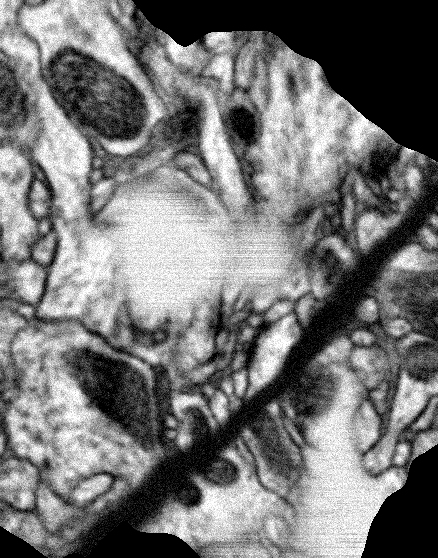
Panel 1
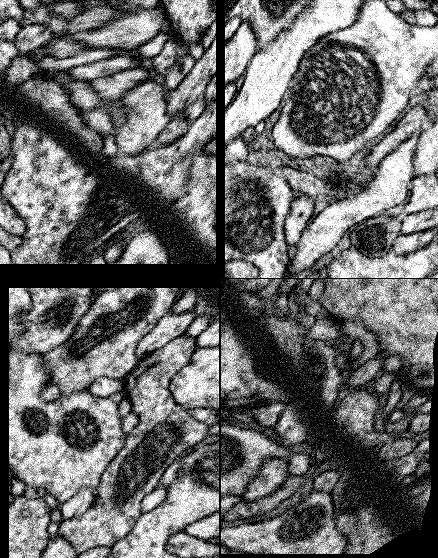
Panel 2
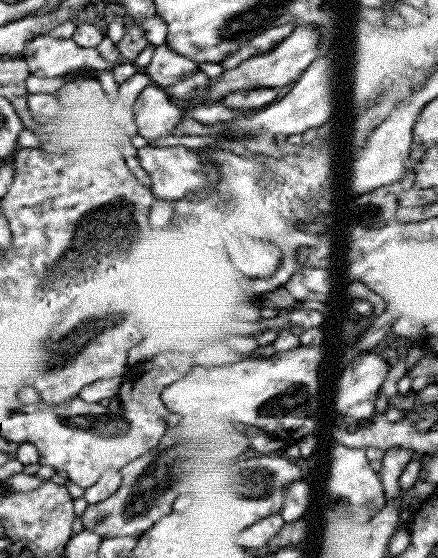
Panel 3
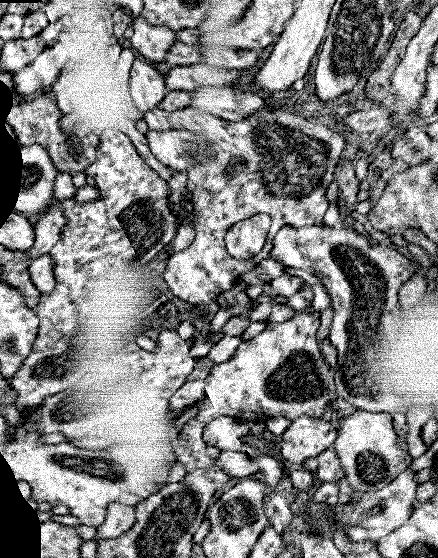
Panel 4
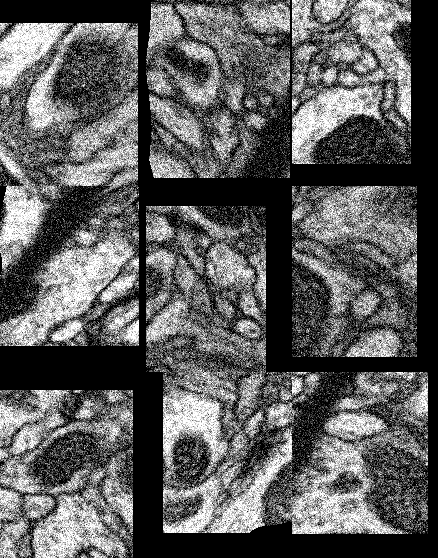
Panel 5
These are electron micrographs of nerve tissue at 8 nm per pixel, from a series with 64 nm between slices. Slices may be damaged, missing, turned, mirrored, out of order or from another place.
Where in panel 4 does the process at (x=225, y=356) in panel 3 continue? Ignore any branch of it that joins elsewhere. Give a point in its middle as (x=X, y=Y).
(x=222, y=353)

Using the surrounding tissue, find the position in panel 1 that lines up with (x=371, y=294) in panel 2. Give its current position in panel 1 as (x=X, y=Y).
(x=294, y=156)

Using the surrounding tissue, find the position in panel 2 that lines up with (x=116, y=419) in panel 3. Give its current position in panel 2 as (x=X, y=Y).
(x=85, y=426)

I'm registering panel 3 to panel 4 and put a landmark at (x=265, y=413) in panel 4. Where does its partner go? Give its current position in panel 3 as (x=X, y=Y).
(x=298, y=432)

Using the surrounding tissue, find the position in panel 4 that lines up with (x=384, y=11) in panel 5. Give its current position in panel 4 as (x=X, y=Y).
(x=308, y=236)

